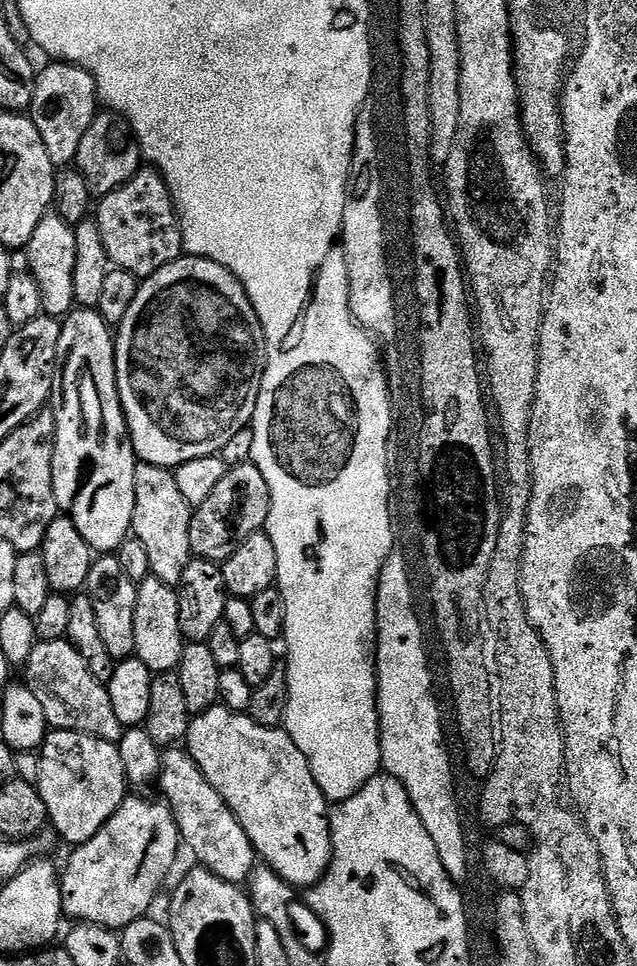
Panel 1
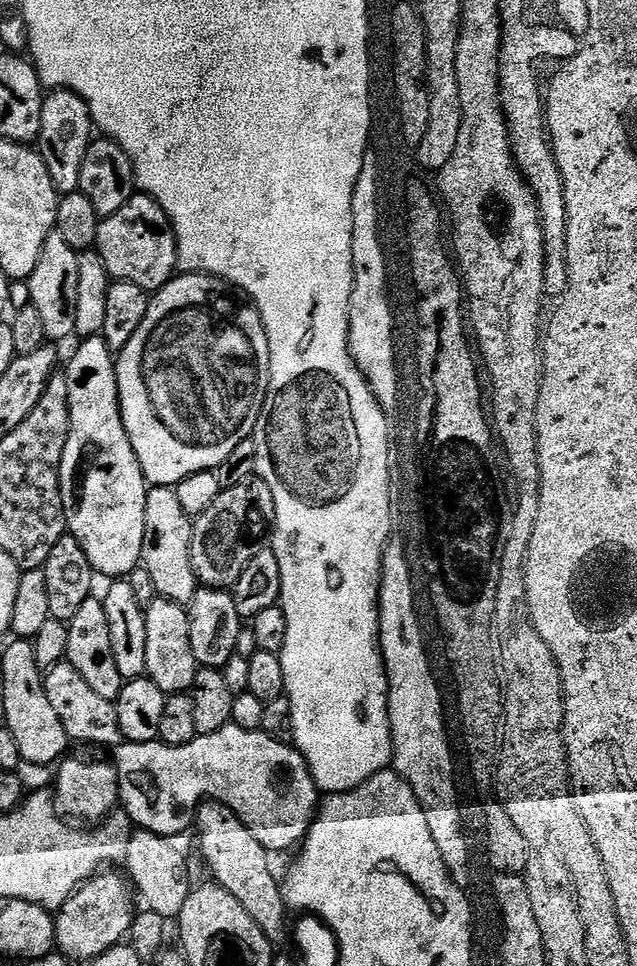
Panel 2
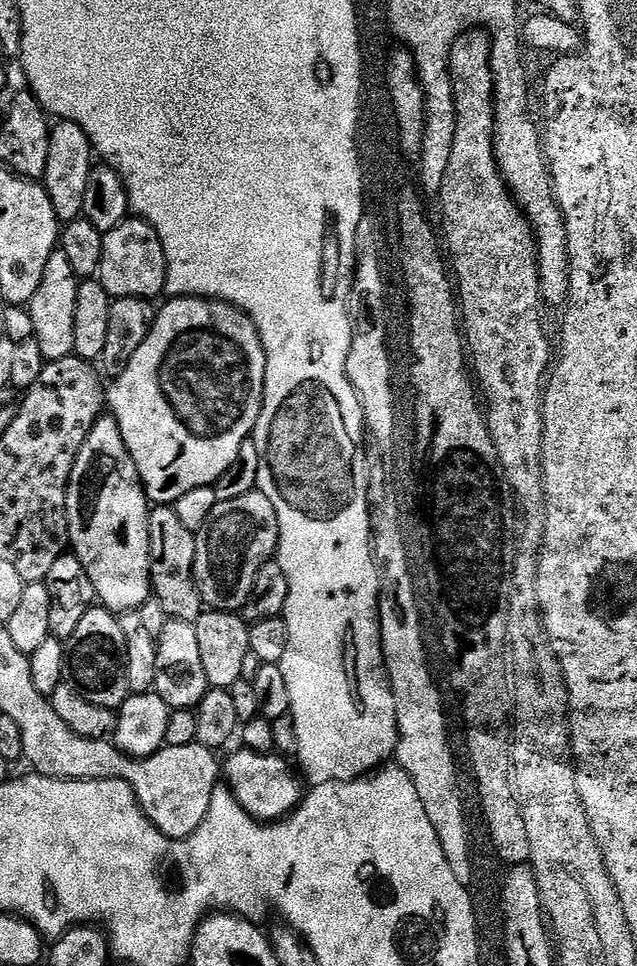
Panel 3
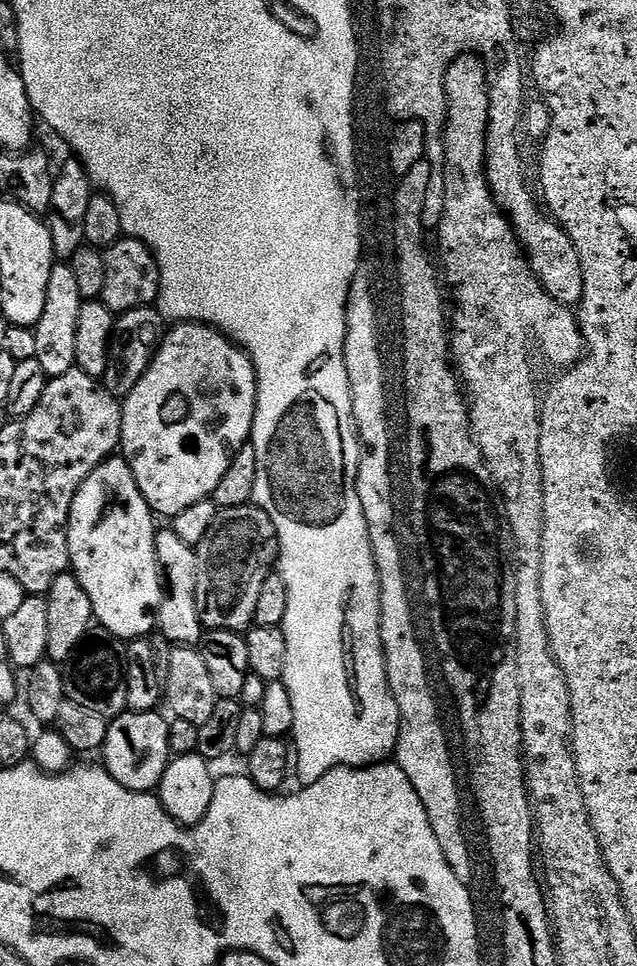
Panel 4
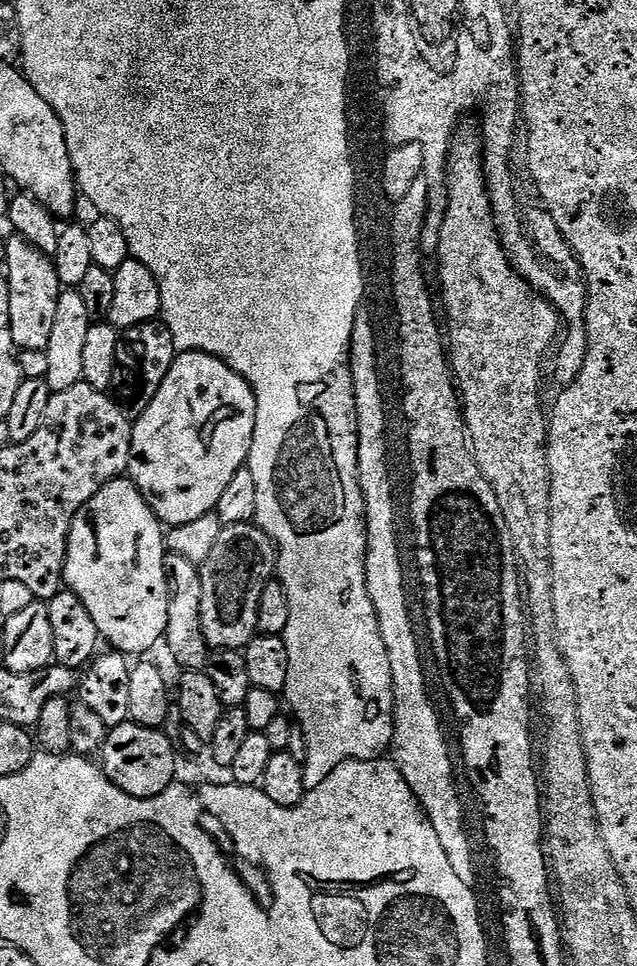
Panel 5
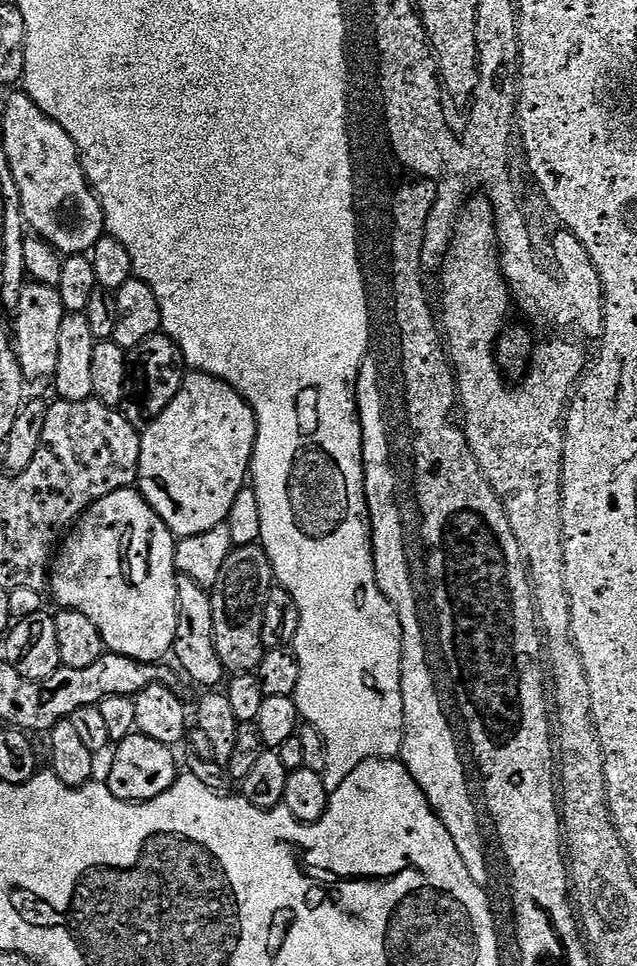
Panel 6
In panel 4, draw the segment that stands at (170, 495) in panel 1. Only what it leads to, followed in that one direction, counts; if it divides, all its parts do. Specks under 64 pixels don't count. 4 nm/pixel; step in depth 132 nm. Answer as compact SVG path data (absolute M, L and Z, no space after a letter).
M164 526L156 533L156 557L160 563L160 575L164 586L162 602L158 606L156 627L159 635L164 635L172 646L196 646L206 629L200 622L196 605L198 586L198 558L193 545L182 542L170 526Z

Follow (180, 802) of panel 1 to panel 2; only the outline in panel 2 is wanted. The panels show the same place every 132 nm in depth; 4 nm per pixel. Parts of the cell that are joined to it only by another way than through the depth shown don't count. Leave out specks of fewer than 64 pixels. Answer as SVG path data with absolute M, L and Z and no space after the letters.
M203 801L195 811L196 826L200 832L200 850L212 872L213 881L227 890L241 904L242 910L254 918L254 922L266 934L273 945L284 940L284 923L290 915L284 903L283 889L279 879L270 870L267 849L252 834L237 816L219 801Z

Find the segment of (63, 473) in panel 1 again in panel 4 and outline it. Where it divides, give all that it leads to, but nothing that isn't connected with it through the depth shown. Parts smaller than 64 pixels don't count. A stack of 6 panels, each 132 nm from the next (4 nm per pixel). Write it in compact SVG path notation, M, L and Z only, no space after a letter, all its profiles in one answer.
M123 455L109 456L101 462L74 494L68 519L70 571L78 578L78 582L82 582L82 590L86 590L90 597L95 623L103 631L125 642L151 637L151 632L157 631L158 606L164 593L160 563L156 557L157 531L157 517L146 502L142 490L138 490L138 482Z

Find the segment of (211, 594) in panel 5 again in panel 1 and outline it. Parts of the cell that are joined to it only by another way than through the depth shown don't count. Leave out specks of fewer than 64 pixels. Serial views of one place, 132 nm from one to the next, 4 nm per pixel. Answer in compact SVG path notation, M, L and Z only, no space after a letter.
M251 462L229 467L226 478L218 482L218 487L210 494L210 498L206 498L206 502L202 502L202 506L193 511L190 522L190 546L193 557L217 562L228 560L230 554L234 554L234 550L238 550L238 546L246 542L246 538L250 538L250 534L261 531L267 525L269 514L270 490L266 486L266 478L262 478L262 470L258 470Z

